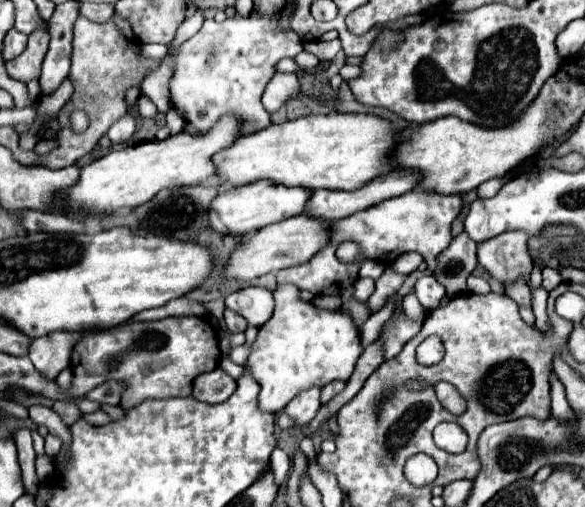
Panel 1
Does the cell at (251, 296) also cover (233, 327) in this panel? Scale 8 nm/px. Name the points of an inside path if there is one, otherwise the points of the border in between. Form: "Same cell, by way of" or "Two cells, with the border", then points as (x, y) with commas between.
Two cells, with the border (227, 308), (242, 315), (242, 317), (244, 317), (244, 319), (246, 319), (246, 321), (249, 324)

